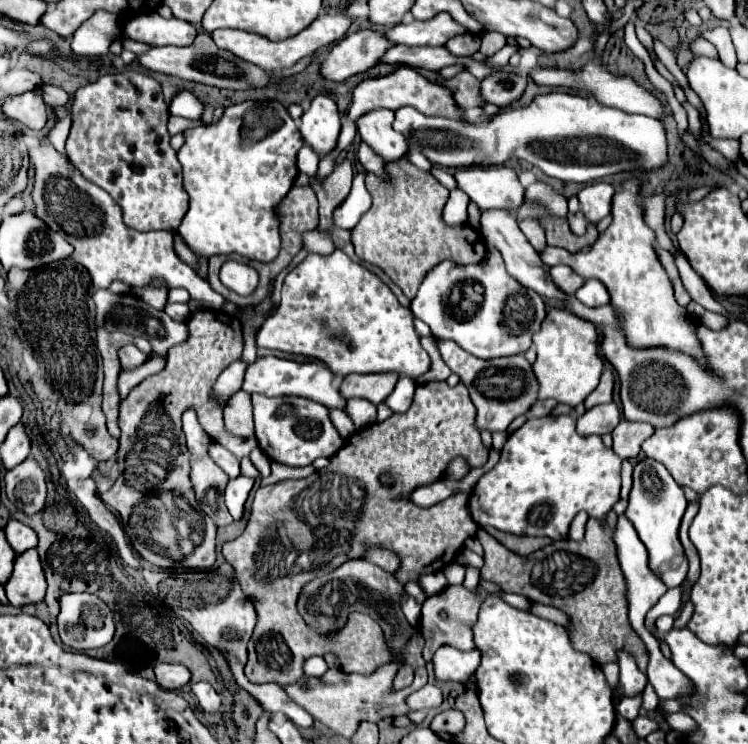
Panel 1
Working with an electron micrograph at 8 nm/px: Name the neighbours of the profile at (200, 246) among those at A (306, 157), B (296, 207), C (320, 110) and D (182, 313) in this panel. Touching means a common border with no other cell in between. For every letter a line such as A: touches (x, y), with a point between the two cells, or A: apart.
A: touches (296, 159)
B: touches (279, 231)
C: touches (300, 132)
D: apart

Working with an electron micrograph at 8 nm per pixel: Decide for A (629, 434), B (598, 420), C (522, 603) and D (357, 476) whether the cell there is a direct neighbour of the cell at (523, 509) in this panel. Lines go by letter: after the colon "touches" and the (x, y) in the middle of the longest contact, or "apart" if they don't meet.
A: touches (616, 453)
B: touches (583, 434)
C: apart
D: touches (474, 522)

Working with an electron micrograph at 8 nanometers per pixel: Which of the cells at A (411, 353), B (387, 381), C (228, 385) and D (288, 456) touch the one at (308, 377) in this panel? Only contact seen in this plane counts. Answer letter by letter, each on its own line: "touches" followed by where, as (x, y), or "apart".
A: touches (325, 365)
B: touches (342, 395)
C: touches (244, 377)
D: touches (293, 395)

